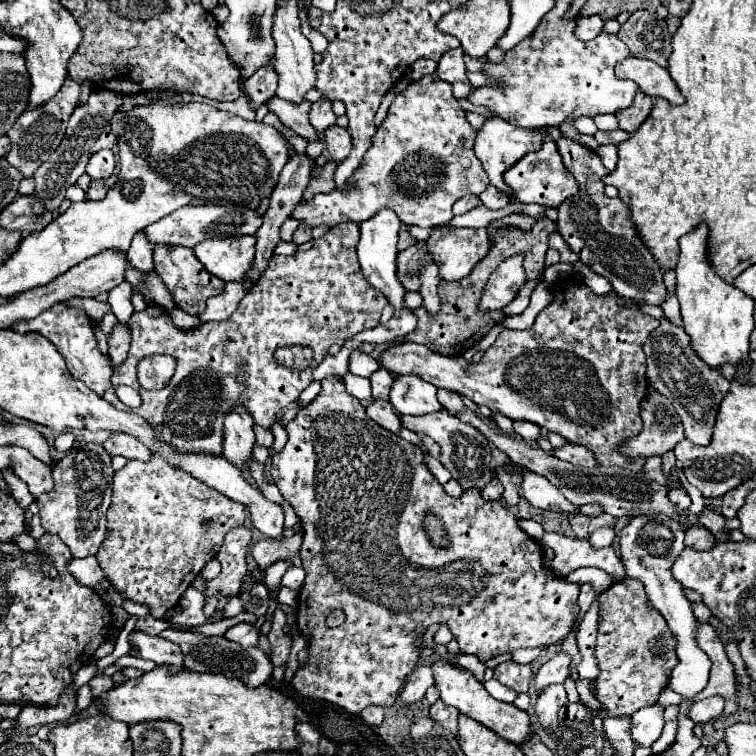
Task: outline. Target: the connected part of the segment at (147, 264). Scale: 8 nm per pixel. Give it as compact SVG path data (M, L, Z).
M144 232L136 234L136 238L132 240L132 246L130 246L130 250L126 254L128 254L130 266L140 270L142 274L148 274L154 268L152 246L148 246L148 242L144 242Z

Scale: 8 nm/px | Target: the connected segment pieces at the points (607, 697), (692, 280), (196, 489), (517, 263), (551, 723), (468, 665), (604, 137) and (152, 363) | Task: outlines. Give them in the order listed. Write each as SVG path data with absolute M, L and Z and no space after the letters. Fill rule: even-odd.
M620 580L600 596L596 644L600 676L594 680L594 696L608 716L632 716L636 710L658 702L658 696L668 686L670 672L678 662L674 642L674 634L668 630L664 616L650 606L640 580Z
M700 224L696 230L680 238L680 260L676 266L678 278L678 300L680 300L680 314L684 322L684 330L690 336L692 350L714 370L722 368L724 364L734 364L736 368L748 370L748 340L754 330L754 302L740 294L734 286L724 282L716 276L708 262L708 248L706 248L706 226Z
M152 458L146 464L128 462L114 474L108 534L96 558L116 592L148 606L152 618L162 618L180 602L180 596L206 562L216 556L224 534L244 526L244 518L244 506L196 482L190 474L168 466L162 458Z
M522 252L514 254L514 256L506 258L504 262L500 262L500 266L490 274L486 288L482 292L482 298L480 298L482 312L500 310L518 296L520 288L526 282L526 272L524 272L522 260L524 260Z
M552 684L552 686L546 686L540 690L540 696L538 696L538 702L536 702L536 714L540 718L540 724L550 730L552 734L556 732L558 728L558 710L560 706L564 706L568 700L566 700L566 690L562 684Z
M460 654L460 656L458 656L458 664L460 664L462 668L466 668L468 672L472 672L472 674L476 676L476 680L484 682L484 670L486 670L486 666L484 666L476 656Z
M598 130L596 132L596 140L598 140L598 144L620 144L620 142L624 142L624 140L628 140L630 138L630 134L628 132L624 132L624 130L612 130L612 132L602 132L602 130Z
M166 354L146 356L144 362L138 364L138 382L146 390L164 388L176 370L176 358Z

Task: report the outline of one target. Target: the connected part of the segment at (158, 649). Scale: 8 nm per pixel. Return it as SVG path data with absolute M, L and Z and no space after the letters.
M132 632L130 642L138 650L140 658L150 658L158 666L166 664L170 668L170 674L178 674L184 670L180 646L176 646L174 642L158 638L158 636L148 636L142 632Z

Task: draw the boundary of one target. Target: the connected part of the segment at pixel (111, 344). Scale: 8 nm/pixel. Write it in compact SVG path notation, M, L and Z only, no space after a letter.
M116 324L112 334L108 336L108 354L110 354L110 364L118 368L128 354L130 348L130 338L128 338L128 326Z

